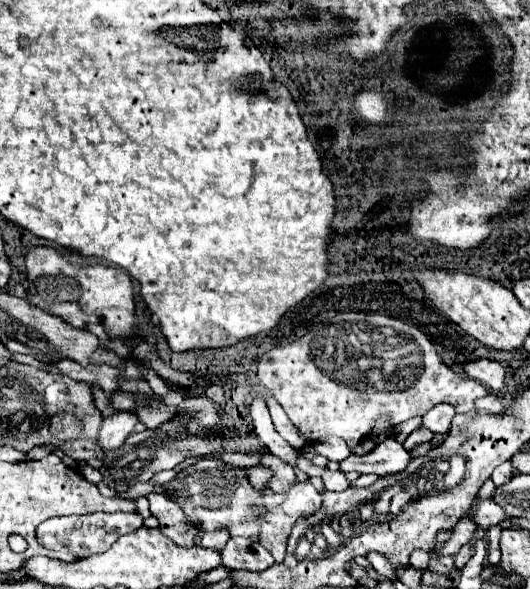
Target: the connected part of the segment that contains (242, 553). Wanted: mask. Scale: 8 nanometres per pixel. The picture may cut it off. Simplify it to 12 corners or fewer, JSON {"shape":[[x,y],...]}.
{"shape":[[230,538],[222,566],[262,572],[272,554],[250,538]]}

